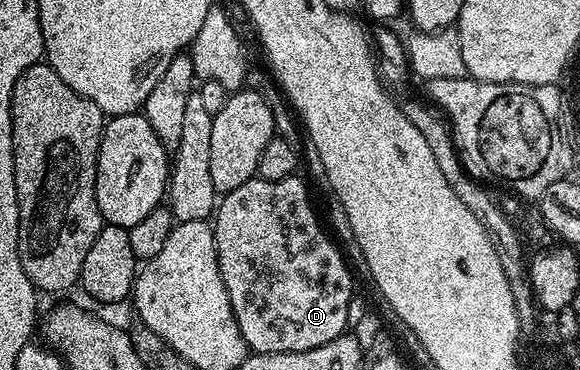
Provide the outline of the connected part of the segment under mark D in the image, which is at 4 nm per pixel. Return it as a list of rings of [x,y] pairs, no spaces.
[[[292,176],[285,180],[265,180],[261,177],[251,178],[241,188],[233,188],[218,199],[213,211],[213,229],[215,247],[217,248],[217,264],[221,272],[221,280],[225,284],[225,292],[229,292],[229,304],[233,308],[233,316],[237,320],[237,328],[241,328],[241,336],[245,340],[248,351],[257,354],[276,354],[277,352],[309,352],[309,348],[321,348],[321,344],[329,344],[329,340],[337,340],[348,329],[346,316],[353,290],[351,290],[351,274],[347,271],[347,262],[343,254],[331,243],[329,235],[323,231],[315,210],[311,207],[311,198],[307,195],[307,186]]]

